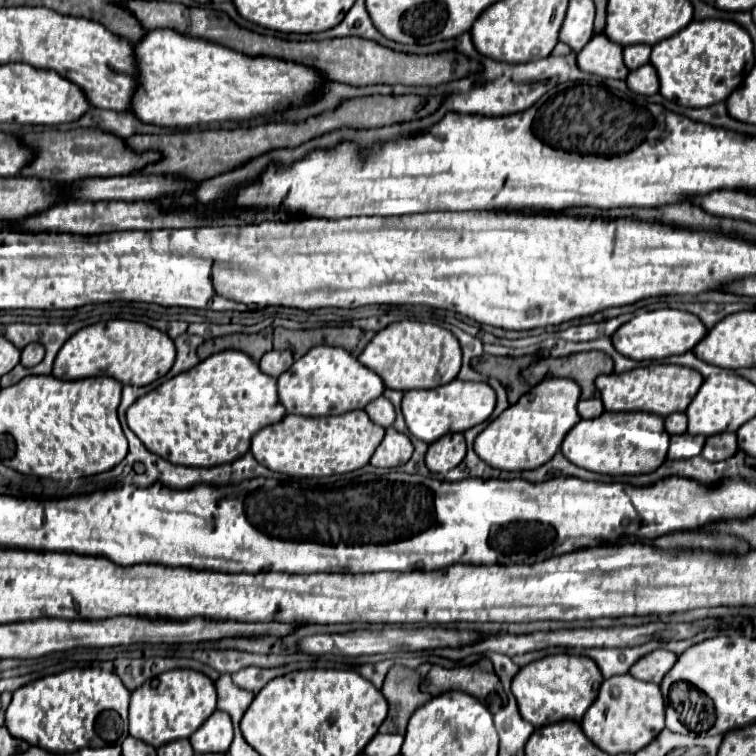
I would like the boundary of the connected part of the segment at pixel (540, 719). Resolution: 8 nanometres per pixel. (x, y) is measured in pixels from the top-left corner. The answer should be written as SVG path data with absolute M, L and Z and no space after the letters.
M559 653L548 655L522 667L512 679L512 693L518 701L520 715L534 727L544 727L564 719L582 721L584 713L596 699L603 676L596 663L587 656Z

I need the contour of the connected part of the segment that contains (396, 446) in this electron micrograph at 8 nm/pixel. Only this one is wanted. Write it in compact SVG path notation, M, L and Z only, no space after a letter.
M394 427L386 429L386 437L374 451L370 465L374 467L398 467L412 457L412 443L408 435L396 431Z

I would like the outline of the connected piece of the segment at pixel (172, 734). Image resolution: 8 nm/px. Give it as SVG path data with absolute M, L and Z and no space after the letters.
M172 669L146 681L132 691L130 699L130 735L160 747L164 743L190 737L216 711L216 689L210 677L194 669Z

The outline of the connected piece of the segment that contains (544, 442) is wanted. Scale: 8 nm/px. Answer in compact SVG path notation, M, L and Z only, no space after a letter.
M544 379L536 387L532 387L526 395L520 397L516 405L510 405L500 417L496 417L474 441L474 449L482 461L488 461L488 465L504 471L526 471L526 469L536 469L544 463L548 463L554 453L560 449L560 443L564 435L580 421L580 415L576 411L580 397L580 387L572 379Z

